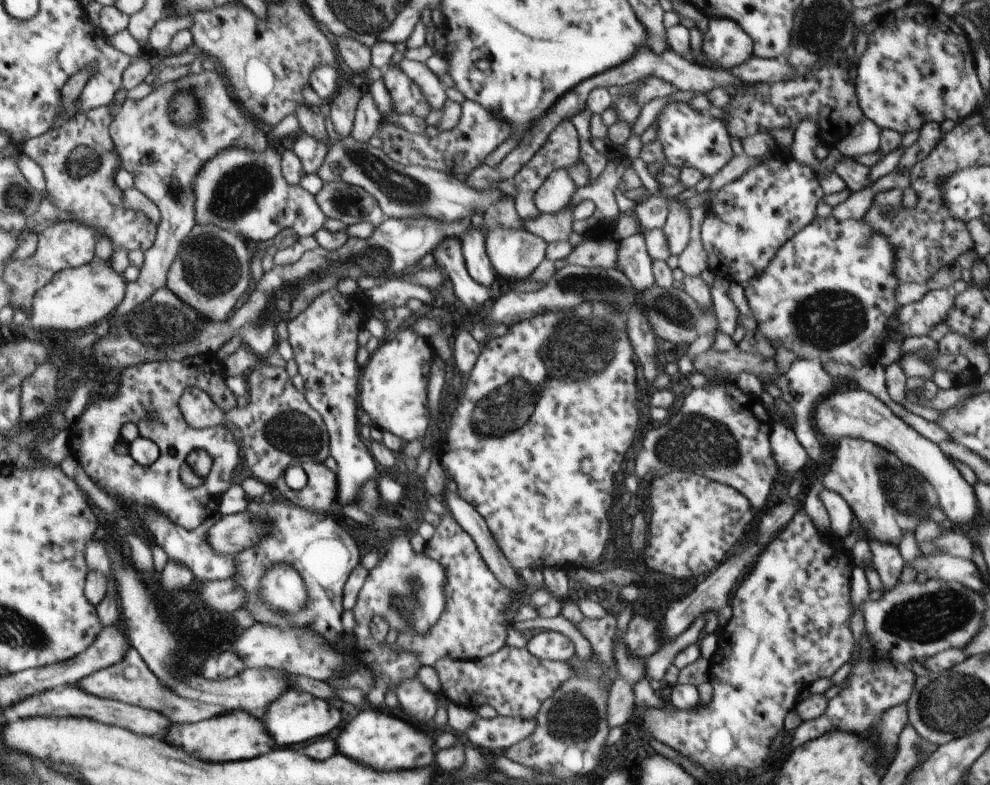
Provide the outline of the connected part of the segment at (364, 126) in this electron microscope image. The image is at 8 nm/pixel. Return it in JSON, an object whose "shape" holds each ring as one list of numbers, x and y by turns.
{"shape":[[365,85,365,92,359,100,354,126,352,126,352,136,358,142,367,142,376,134,381,123,384,120,372,94,368,91,368,86]]}

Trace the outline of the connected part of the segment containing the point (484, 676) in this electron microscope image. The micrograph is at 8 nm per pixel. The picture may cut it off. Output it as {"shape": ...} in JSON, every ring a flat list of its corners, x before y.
{"shape":[[507,645,482,660,440,659,434,663,434,670,440,678,440,694,450,703,475,709,490,705,498,715,534,720,538,718,543,704,555,694,574,674,567,662,544,660,534,656,527,647,516,648]]}

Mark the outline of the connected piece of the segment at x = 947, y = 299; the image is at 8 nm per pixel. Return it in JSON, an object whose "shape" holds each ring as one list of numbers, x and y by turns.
{"shape":[[954,287,929,290,918,302,907,303,897,316,897,329,905,338,912,336,929,336,954,306,956,298]]}

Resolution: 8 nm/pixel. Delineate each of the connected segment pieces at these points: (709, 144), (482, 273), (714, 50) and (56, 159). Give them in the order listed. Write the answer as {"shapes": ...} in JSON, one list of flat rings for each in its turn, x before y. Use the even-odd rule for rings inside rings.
{"shapes":[[[668,102,658,114,656,124,656,138,664,146,667,160,676,168,695,168,705,176,712,176,735,156,730,148,727,125,722,124,720,119,710,118,710,114,704,111,694,110,687,102]],[[481,227,468,228,459,239,468,274,482,286,490,287,496,276,486,252,486,237]],[[710,18,704,34,702,52,706,62,730,71,752,56,752,40,743,26,730,19]],[[108,107,92,112,77,113,64,126,54,128,38,138,25,142,22,153,41,166,47,181,46,196,60,210,74,214,74,220,62,220,59,224,39,234,37,251,26,260,11,262,2,276,12,287,12,306,28,312,32,320,36,294,44,290,62,271,82,268,95,262,96,244,102,232,112,240,115,251,126,248,130,252,142,250,144,253,155,246,160,236,160,226,150,221,142,211,124,207,124,188,120,188,116,176,124,166,120,150,112,136,115,117]]]}

